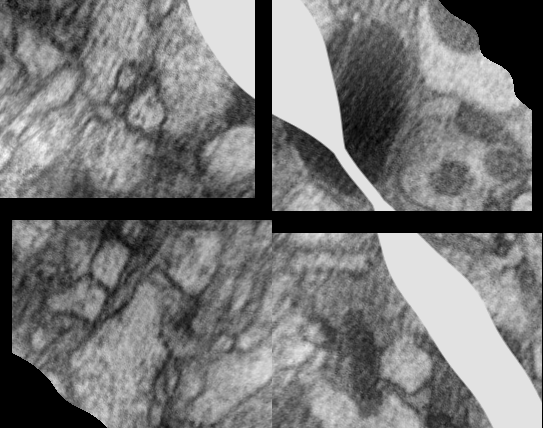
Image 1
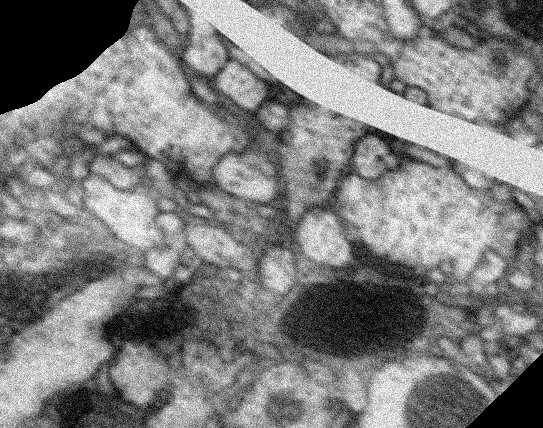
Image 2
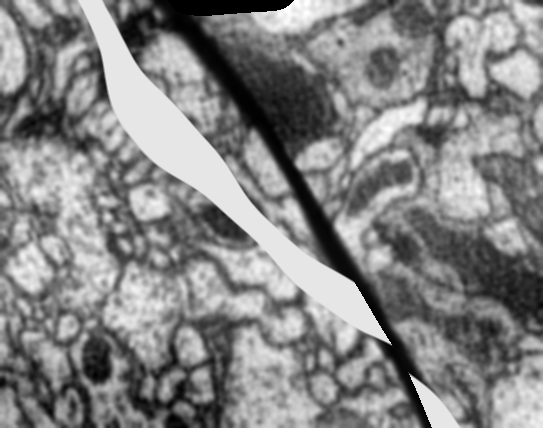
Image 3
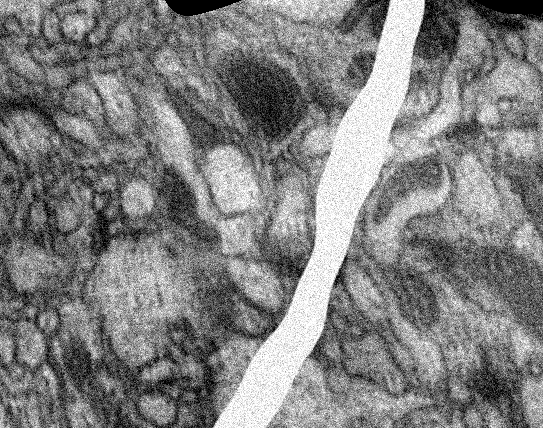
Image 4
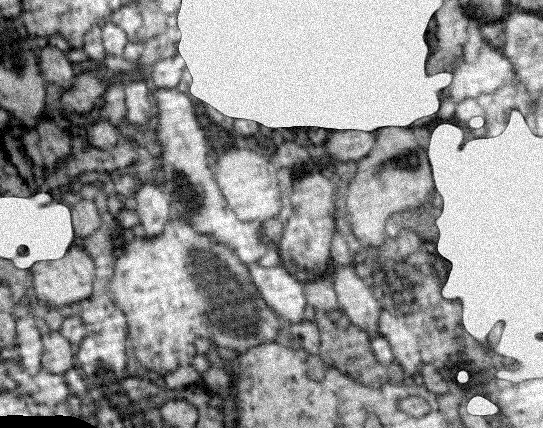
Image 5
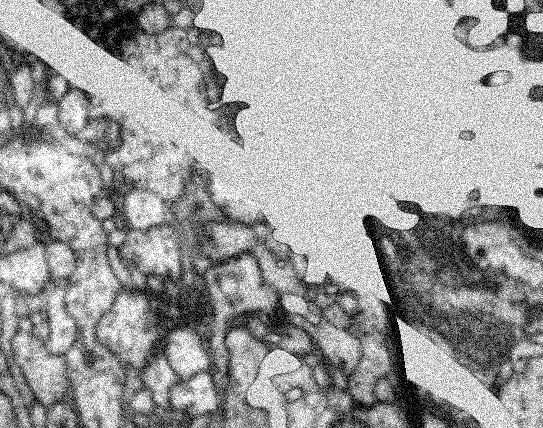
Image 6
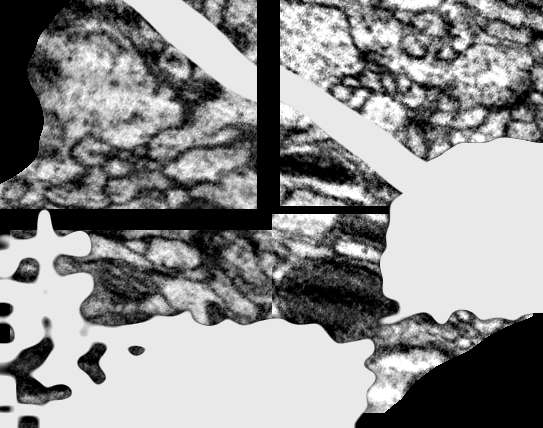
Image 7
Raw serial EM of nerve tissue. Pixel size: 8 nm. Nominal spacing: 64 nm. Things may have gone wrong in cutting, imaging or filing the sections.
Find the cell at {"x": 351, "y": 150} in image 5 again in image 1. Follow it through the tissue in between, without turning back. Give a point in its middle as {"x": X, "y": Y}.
{"x": 305, "y": 202}

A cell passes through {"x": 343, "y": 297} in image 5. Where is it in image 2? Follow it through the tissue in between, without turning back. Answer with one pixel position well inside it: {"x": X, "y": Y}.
{"x": 214, "y": 244}

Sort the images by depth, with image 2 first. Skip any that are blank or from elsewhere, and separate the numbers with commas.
2, 1, 6, 3, 7, 4, 5

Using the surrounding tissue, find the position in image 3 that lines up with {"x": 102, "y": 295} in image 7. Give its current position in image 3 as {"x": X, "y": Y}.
{"x": 418, "y": 300}

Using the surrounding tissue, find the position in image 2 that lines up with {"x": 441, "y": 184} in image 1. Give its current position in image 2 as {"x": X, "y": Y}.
{"x": 278, "y": 399}

